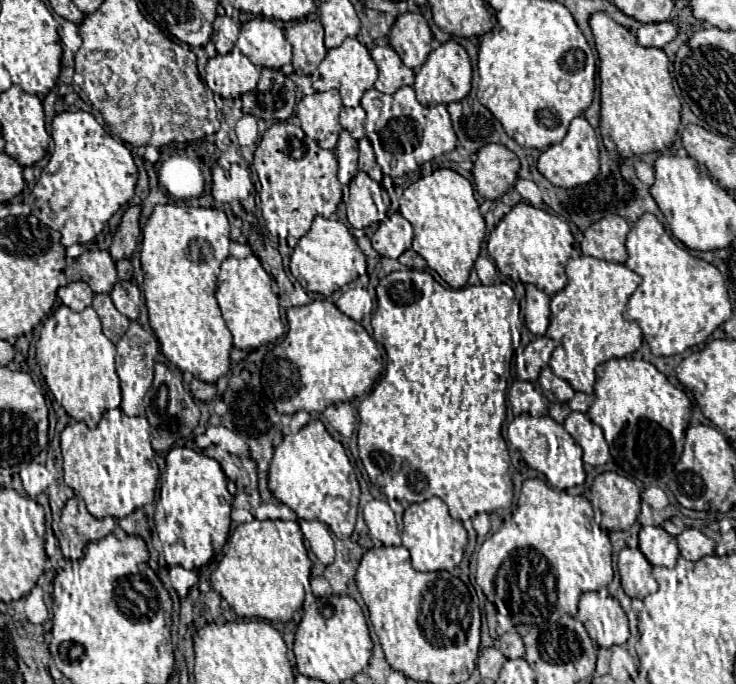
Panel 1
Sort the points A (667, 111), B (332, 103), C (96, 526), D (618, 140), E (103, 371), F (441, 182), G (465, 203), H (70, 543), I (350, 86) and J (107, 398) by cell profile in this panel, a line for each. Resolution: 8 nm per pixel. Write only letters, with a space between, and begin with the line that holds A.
A D
B
C H
E J
F G
I

